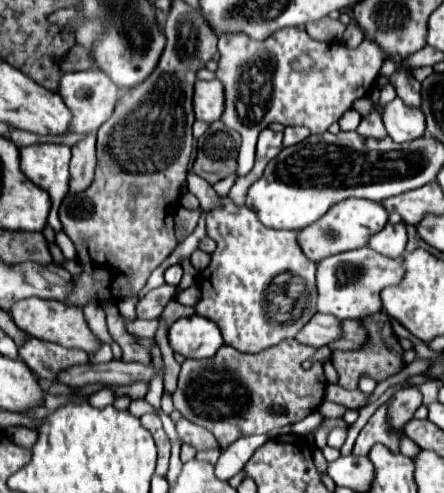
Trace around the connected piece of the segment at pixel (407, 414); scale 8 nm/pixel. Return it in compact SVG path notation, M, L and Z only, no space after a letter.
M417 387L399 389L389 401L389 421L395 429L403 429L403 425L413 419L415 409L423 403L423 395Z

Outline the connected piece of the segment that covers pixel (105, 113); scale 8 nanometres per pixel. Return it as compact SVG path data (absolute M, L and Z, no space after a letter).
M79 71L79 73L63 73L59 81L59 91L61 99L71 111L71 123L69 123L69 133L91 133L97 131L113 113L113 107L121 95L119 87L103 73L103 71Z

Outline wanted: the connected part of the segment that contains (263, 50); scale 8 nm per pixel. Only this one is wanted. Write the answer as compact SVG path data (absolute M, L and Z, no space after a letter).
M281 29L269 35L265 41L253 41L245 33L225 33L219 37L219 69L217 79L225 85L225 113L223 123L241 133L241 155L237 157L235 175L247 175L255 163L257 135L273 121L281 125L303 125L311 133L325 133L327 127L351 109L351 105L369 95L379 77L383 55L379 47L365 39L357 49L347 49L341 43L313 41L303 29Z

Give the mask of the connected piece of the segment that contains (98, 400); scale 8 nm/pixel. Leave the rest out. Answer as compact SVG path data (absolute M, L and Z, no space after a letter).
M103 388L89 397L91 405L97 408L103 408L113 403L115 399L114 392L110 388Z

